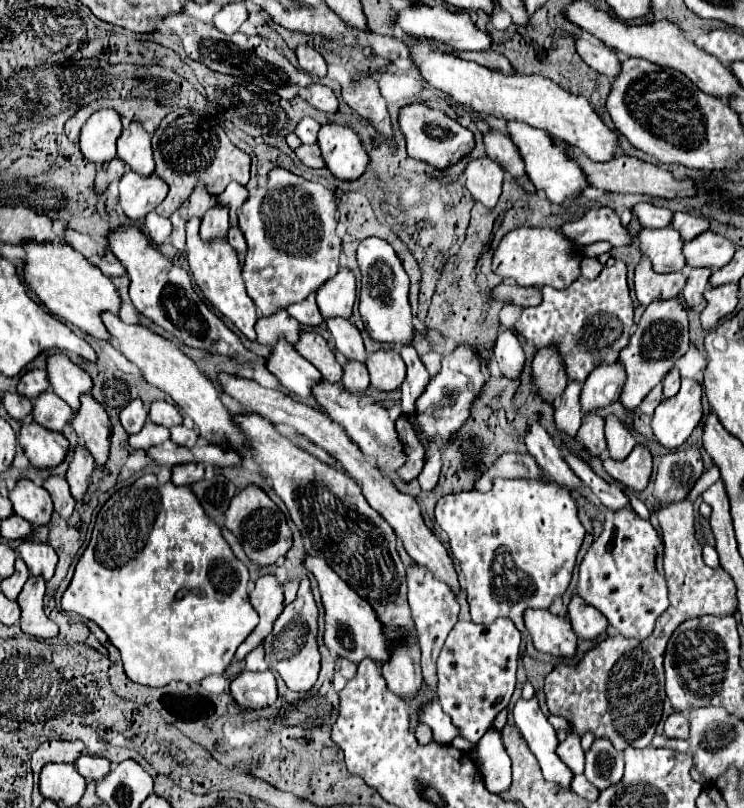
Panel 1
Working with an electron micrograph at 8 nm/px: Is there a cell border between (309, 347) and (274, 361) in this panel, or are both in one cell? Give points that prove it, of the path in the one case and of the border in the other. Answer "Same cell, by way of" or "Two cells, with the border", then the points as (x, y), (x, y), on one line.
Two cells, with the border (294, 346), (294, 348), (303, 357), (305, 357), (305, 359), (308, 359), (317, 369), (319, 369), (324, 380)

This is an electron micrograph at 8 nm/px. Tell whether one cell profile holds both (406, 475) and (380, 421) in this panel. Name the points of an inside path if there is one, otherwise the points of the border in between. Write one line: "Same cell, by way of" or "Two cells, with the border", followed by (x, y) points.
Two cells, with the border (395, 422), (397, 433), (399, 434), (401, 443), (405, 446), (405, 451), (407, 454), (407, 462), (396, 472)

